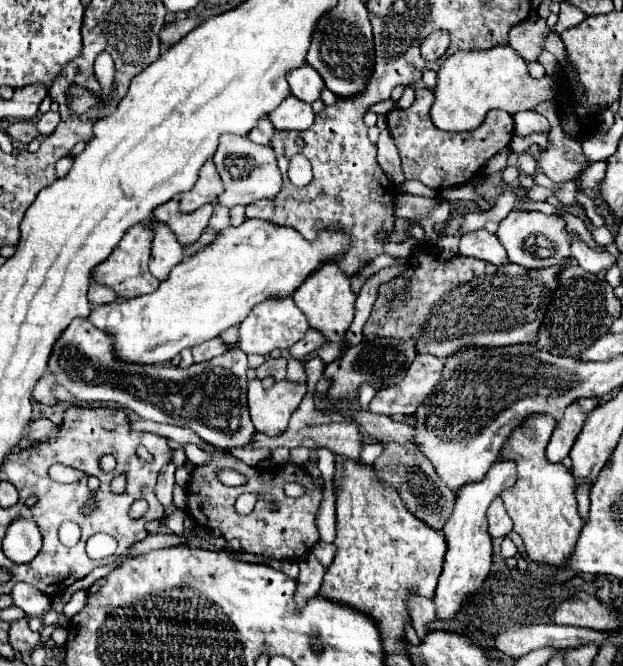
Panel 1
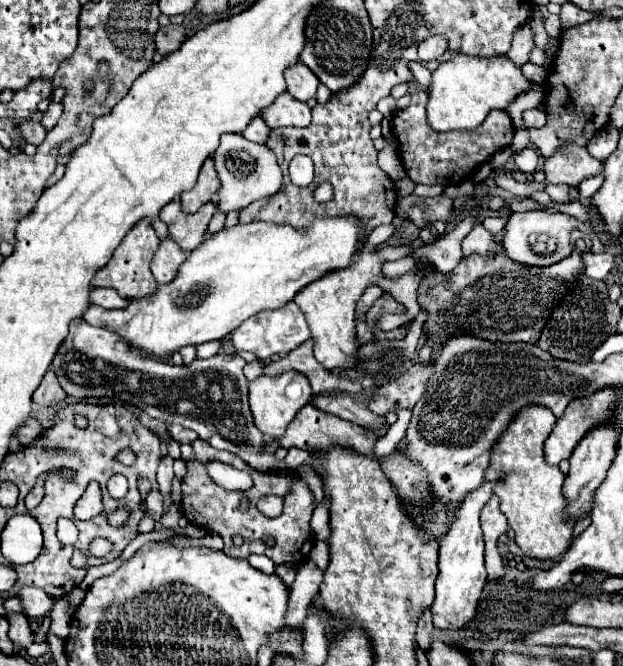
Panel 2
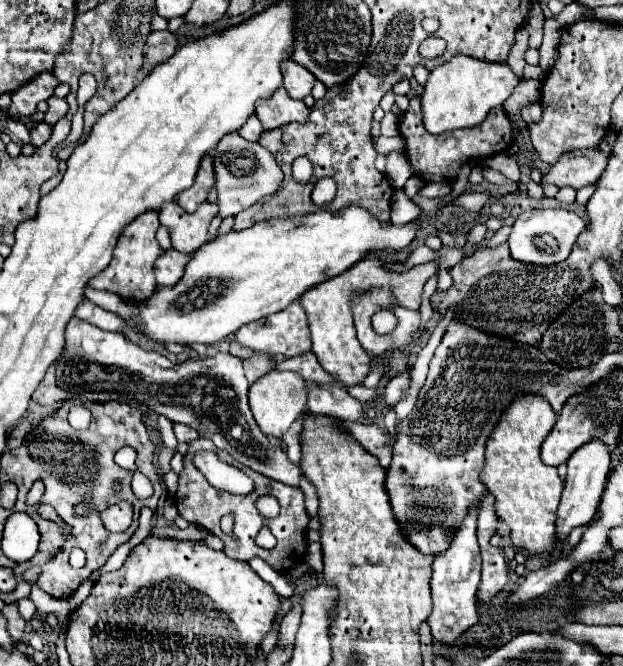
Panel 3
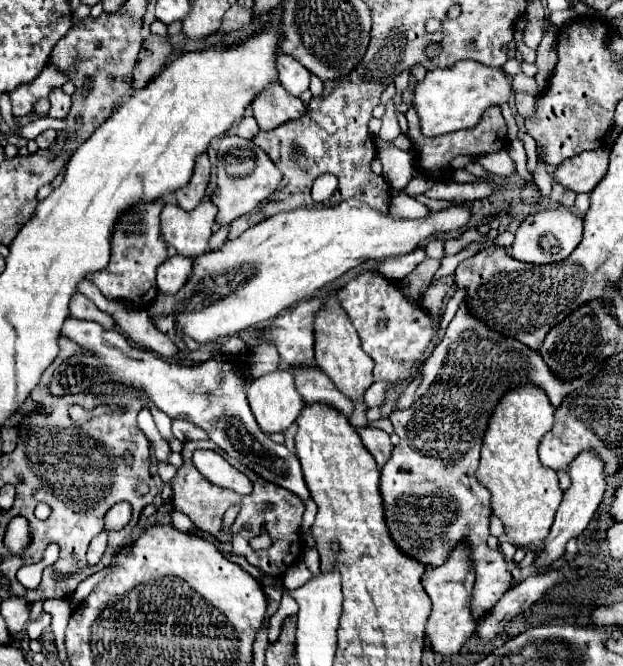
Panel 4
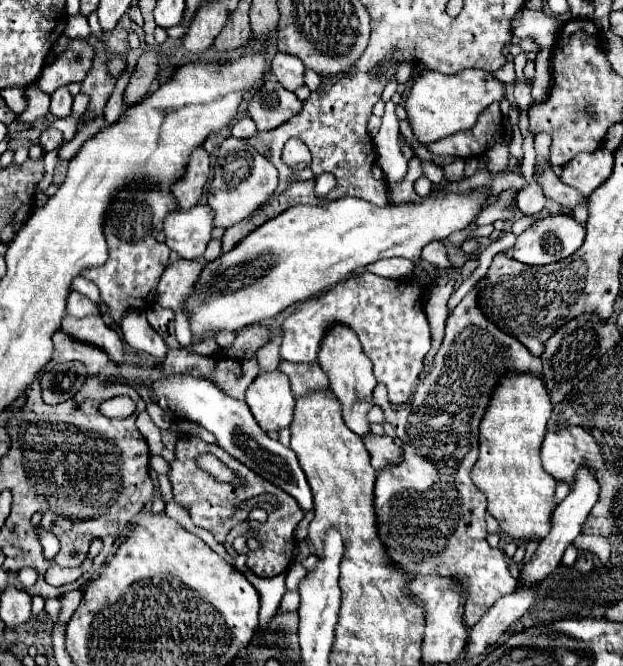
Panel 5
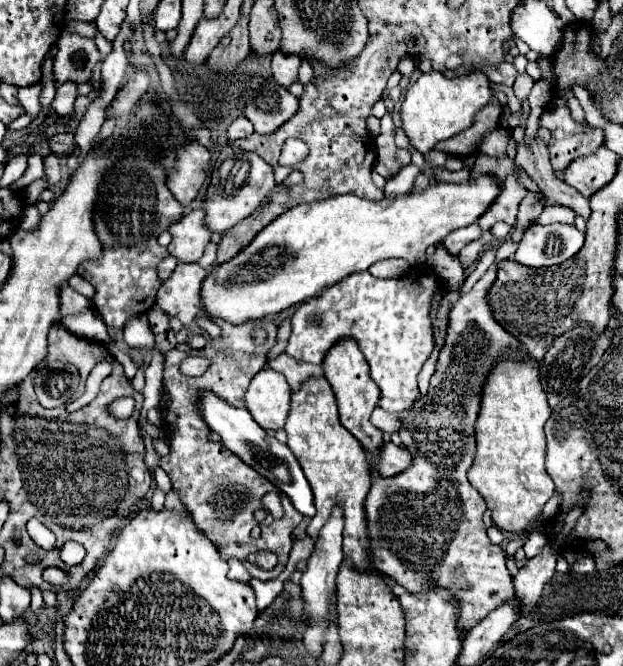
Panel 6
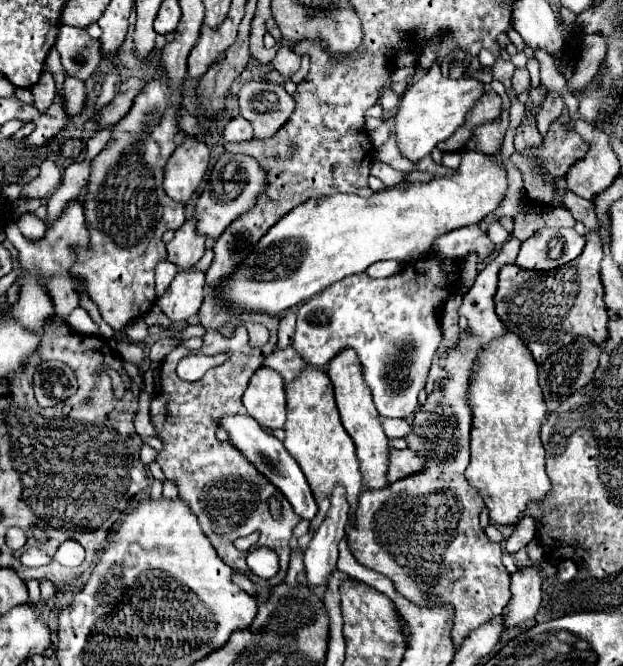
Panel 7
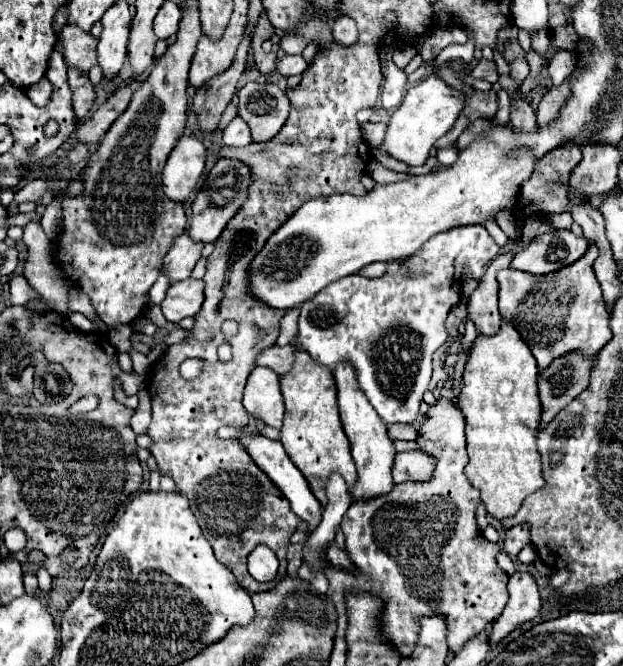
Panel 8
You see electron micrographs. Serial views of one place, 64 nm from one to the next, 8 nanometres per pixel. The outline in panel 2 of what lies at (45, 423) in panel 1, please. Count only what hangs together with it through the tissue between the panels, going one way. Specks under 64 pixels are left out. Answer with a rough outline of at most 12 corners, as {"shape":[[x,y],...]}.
{"shape":[[28,420],[16,438],[28,446],[44,426],[38,420]]}

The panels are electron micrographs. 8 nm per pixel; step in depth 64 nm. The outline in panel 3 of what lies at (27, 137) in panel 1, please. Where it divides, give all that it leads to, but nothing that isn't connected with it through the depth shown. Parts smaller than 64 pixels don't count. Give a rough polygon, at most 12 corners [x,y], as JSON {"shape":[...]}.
{"shape":[[46,122],[36,124],[30,132],[36,148],[46,144],[52,126]]}

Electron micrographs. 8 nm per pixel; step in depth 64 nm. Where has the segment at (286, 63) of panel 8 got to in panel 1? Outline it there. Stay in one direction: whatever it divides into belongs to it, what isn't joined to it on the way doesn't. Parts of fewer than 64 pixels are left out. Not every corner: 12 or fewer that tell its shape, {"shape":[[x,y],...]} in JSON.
{"shape":[[312,66],[288,72],[290,92],[308,104],[318,100],[324,82]]}

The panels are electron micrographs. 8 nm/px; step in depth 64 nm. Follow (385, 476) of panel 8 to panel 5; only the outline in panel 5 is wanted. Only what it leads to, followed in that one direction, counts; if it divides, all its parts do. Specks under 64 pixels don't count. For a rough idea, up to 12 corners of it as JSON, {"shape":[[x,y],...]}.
{"shape":[[332,328],[318,364],[342,404],[344,424],[362,438],[378,382],[358,336]]}

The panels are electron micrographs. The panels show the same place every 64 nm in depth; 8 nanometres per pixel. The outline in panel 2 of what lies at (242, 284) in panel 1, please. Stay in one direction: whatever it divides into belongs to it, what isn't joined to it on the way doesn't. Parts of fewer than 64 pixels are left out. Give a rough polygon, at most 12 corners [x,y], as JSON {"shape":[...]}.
{"shape":[[352,214],[224,228],[170,284],[82,318],[166,358],[360,252]]}

